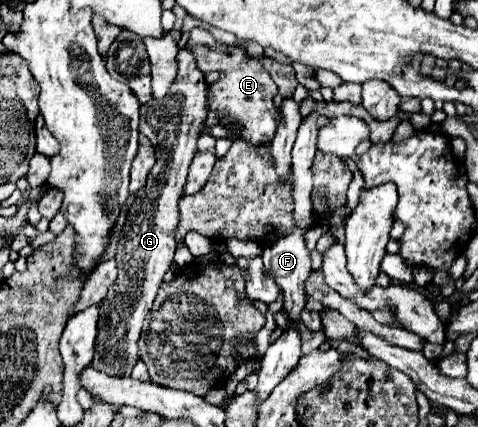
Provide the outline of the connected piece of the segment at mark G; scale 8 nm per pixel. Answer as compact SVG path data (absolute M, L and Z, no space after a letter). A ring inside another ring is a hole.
M182 48L178 52L178 76L168 88L168 94L140 108L140 132L152 142L156 164L148 174L146 186L136 192L136 198L128 210L114 256L118 276L110 286L108 296L98 306L98 336L92 366L110 376L130 376L134 364L138 362L138 338L144 316L152 308L164 274L170 270L174 260L174 232L180 216L178 202L184 196L184 182L188 176L188 166L196 154L196 140L204 128L204 118L208 118L206 94L208 86L204 82L204 74L200 74L192 54Z

